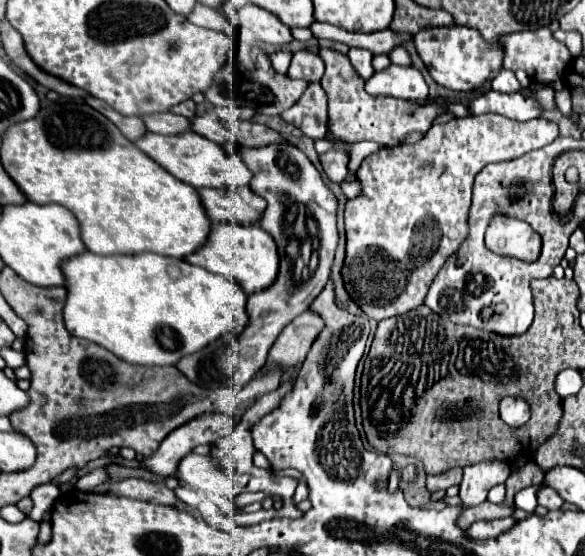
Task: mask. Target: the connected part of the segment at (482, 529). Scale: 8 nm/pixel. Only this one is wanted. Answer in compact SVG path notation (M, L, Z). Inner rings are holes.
M508 516L508 518L500 518L500 520L488 520L488 522L476 522L476 526L468 528L466 532L472 536L472 538L478 538L478 540L484 540L484 538L496 538L500 534L504 534L508 528L512 528L518 520Z

